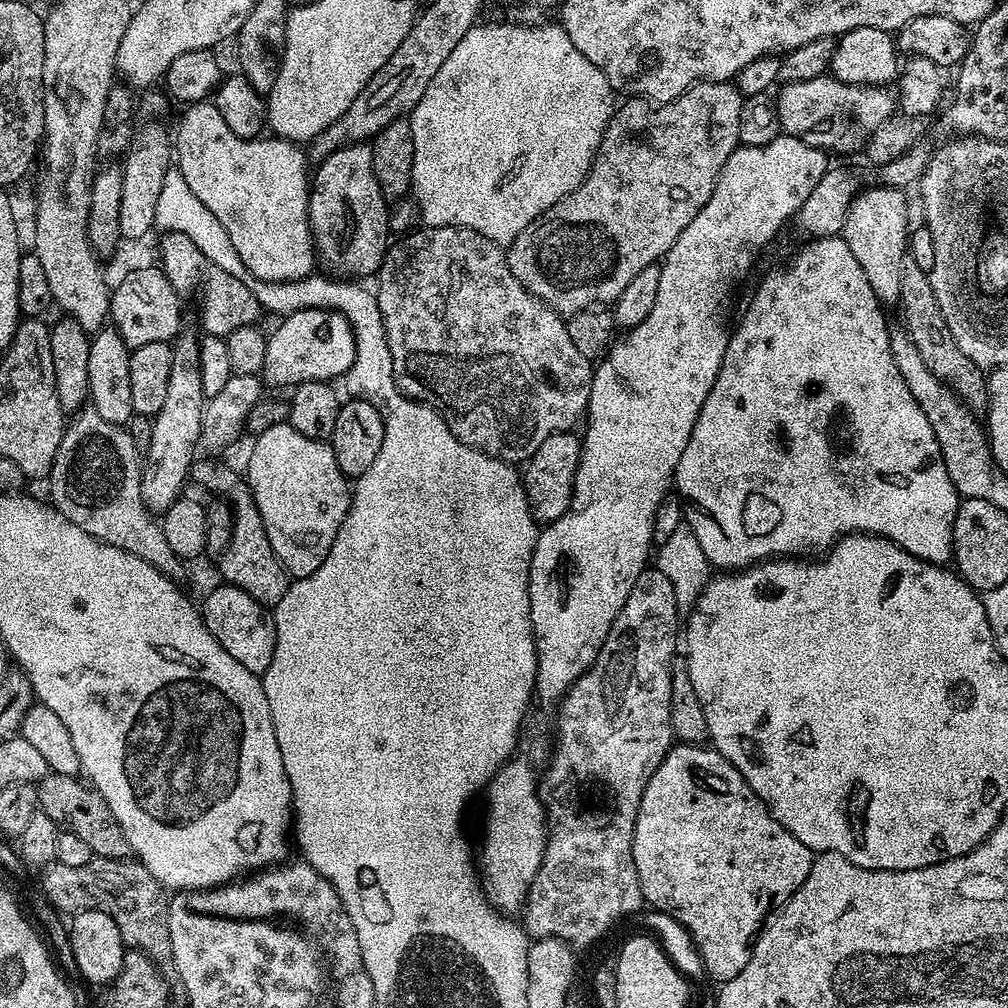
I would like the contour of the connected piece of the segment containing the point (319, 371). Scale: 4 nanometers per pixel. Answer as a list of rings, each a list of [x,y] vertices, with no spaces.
[[[307,308],[301,312],[291,312],[279,322],[281,324],[270,332],[266,346],[262,376],[267,383],[269,380],[270,383],[287,389],[311,380],[332,382],[335,381],[335,376],[343,377],[348,372],[356,357],[356,339],[348,320],[341,312]]]

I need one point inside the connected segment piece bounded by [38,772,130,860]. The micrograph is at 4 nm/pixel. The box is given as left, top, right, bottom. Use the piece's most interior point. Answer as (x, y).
(76, 808)

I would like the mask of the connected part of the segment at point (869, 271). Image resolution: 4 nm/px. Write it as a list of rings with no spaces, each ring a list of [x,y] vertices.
[[[865,188],[850,206],[842,231],[844,241],[866,274],[866,282],[870,282],[884,306],[895,305],[900,298],[902,262],[908,251],[910,235],[908,200],[904,195],[898,188]]]

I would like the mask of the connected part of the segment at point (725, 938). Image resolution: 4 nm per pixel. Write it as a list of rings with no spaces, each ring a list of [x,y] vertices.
[[[683,742],[677,743],[668,751],[666,758],[662,758],[658,770],[654,770],[650,782],[646,782],[646,790],[642,794],[642,802],[634,826],[632,853],[634,854],[634,870],[638,874],[638,882],[644,895],[643,903],[650,904],[648,906],[655,911],[665,912],[672,916],[689,932],[700,952],[705,973],[709,977],[712,975],[716,982],[723,982],[742,974],[742,966],[746,966],[752,953],[753,941],[760,929],[763,928],[764,921],[773,911],[772,899],[776,899],[776,902],[788,900],[794,894],[794,890],[798,890],[798,886],[802,886],[802,882],[806,882],[806,874],[810,874],[810,866],[814,859],[812,849],[806,847],[802,842],[798,842],[798,838],[794,838],[794,834],[790,834],[790,830],[786,830],[786,826],[782,826],[782,822],[778,822],[768,813],[768,807],[762,802],[762,798],[758,798],[758,794],[754,794],[754,790],[750,790],[746,778],[742,778],[742,774],[738,774],[736,767],[730,762],[726,762],[726,758],[722,758],[720,752],[711,746]]]

